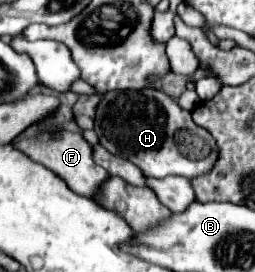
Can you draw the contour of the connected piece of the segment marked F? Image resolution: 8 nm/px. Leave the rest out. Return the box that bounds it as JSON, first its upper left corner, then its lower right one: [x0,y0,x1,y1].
[16,132,110,198]

